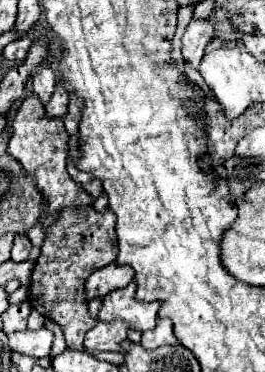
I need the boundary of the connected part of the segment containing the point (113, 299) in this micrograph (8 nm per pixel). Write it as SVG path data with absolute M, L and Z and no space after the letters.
M129 283L123 289L111 291L103 297L103 307L99 311L99 321L111 323L113 319L127 321L131 329L141 327L149 331L157 325L157 311L159 303L143 303L135 299L135 283Z

